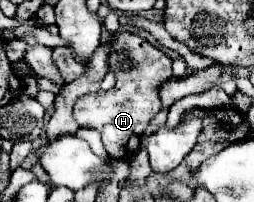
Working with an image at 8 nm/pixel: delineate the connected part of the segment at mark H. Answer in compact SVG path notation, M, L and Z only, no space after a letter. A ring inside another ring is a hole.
M114 32L106 46L110 48L108 66L116 76L116 86L82 96L74 104L74 120L82 128L98 130L112 158L128 158L138 150L140 136L162 106L158 100L158 86L172 76L172 60L134 32Z

